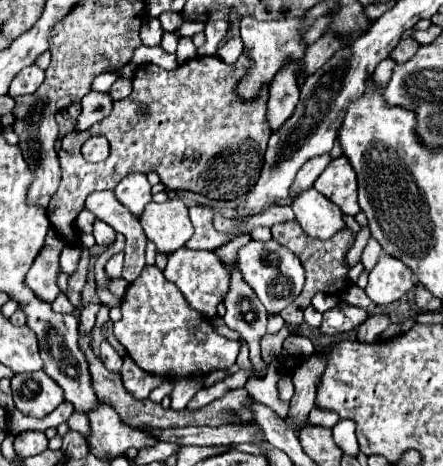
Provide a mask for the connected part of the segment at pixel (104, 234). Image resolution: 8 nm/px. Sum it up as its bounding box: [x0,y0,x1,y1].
[92,219,116,247]

